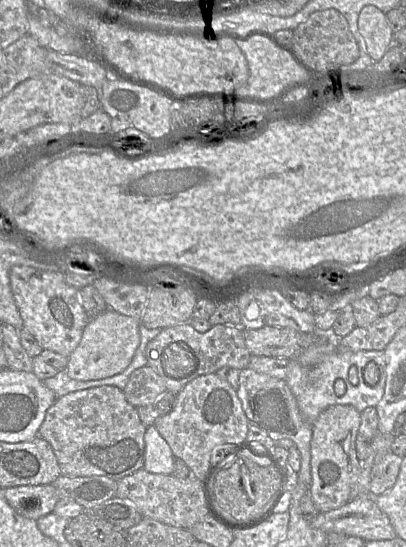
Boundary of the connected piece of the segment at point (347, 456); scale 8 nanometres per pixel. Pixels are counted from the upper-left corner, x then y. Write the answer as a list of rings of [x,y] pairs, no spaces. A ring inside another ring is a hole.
[[[332,405],[322,411],[313,424],[310,494],[319,513],[340,508],[356,498],[361,462],[355,443],[360,424],[361,413],[351,405]]]

